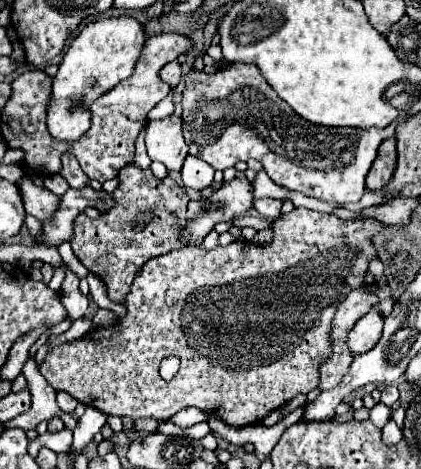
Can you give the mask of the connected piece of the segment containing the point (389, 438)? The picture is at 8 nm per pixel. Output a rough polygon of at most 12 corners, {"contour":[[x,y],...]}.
{"contour":[[393,419],[383,427],[383,441],[401,441],[401,427]]}

